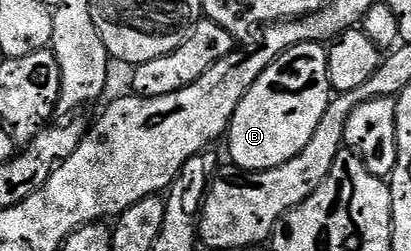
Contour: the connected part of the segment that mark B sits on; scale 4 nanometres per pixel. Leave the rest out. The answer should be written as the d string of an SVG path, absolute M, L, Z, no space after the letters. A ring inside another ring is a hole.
M320 42L295 44L283 52L251 84L251 88L239 100L235 116L229 122L229 158L238 171L270 170L287 164L307 148L323 112L331 101L329 84L329 51Z

